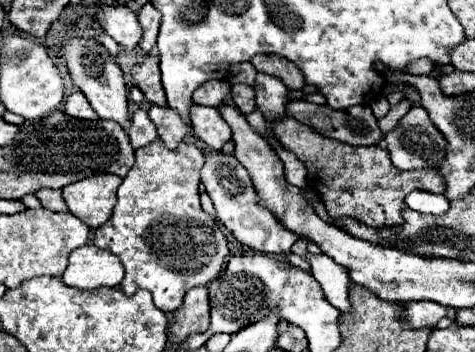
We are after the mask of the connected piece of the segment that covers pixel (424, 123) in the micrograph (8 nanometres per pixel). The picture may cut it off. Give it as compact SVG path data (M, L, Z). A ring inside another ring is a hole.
M412 106L412 108L408 110L408 114L398 122L398 126L384 136L384 140L386 140L386 150L390 152L390 160L392 160L392 164L394 164L398 170L438 168L440 162L442 162L444 156L446 156L446 140L444 140L444 136L442 136L442 132L438 132L438 128L430 122L428 112L426 112L422 106Z

